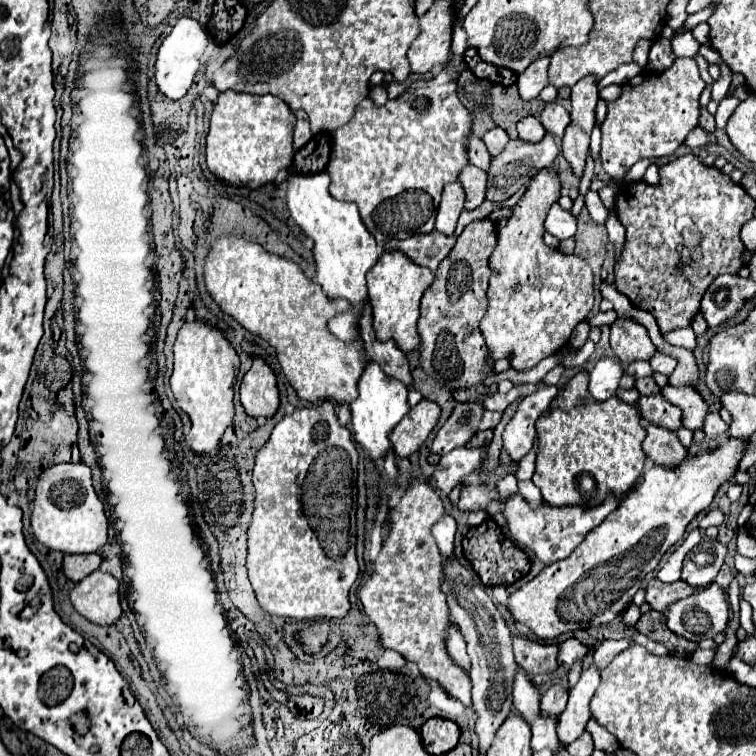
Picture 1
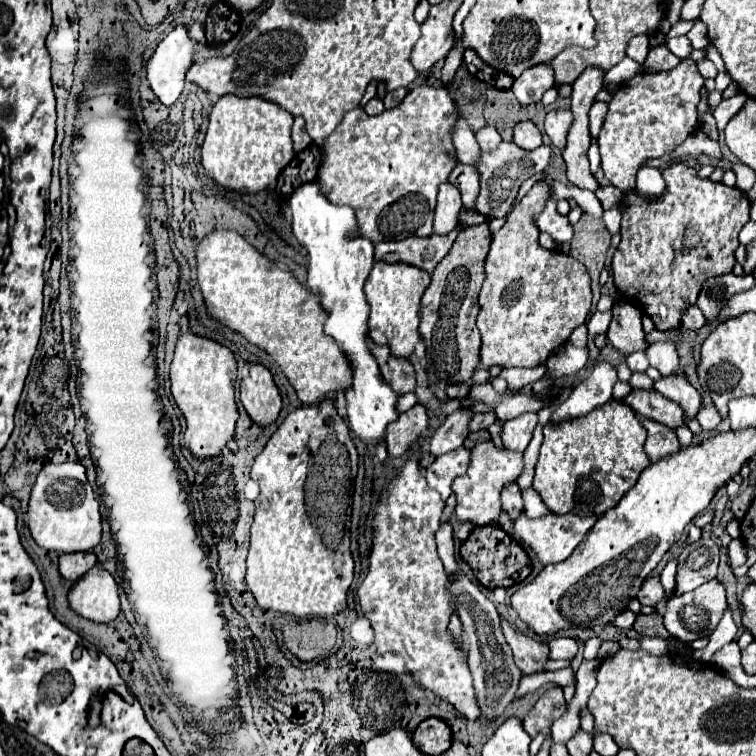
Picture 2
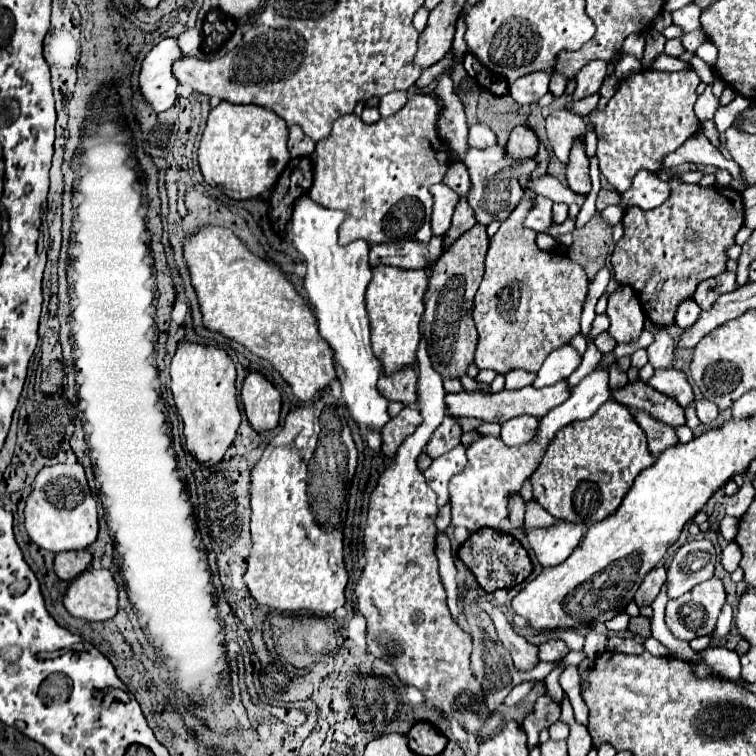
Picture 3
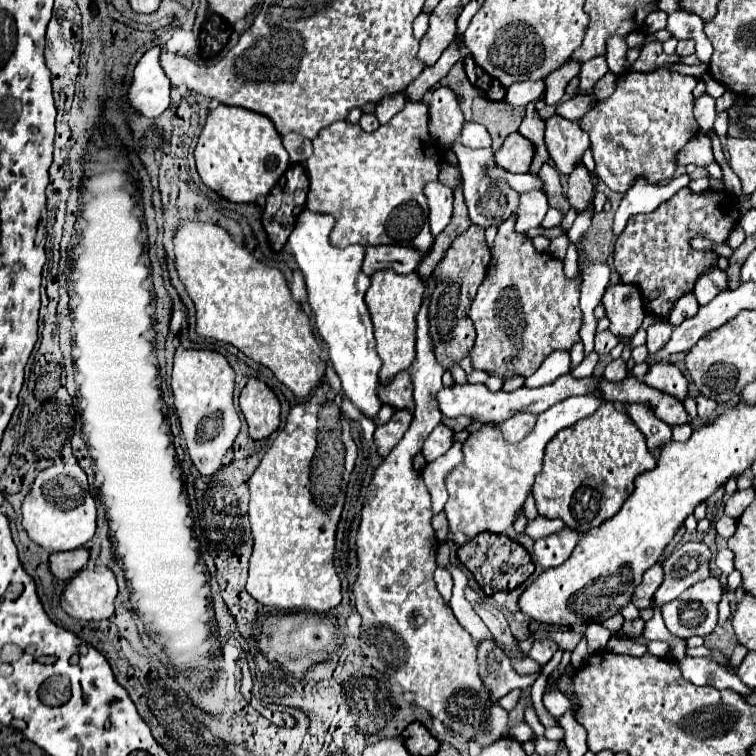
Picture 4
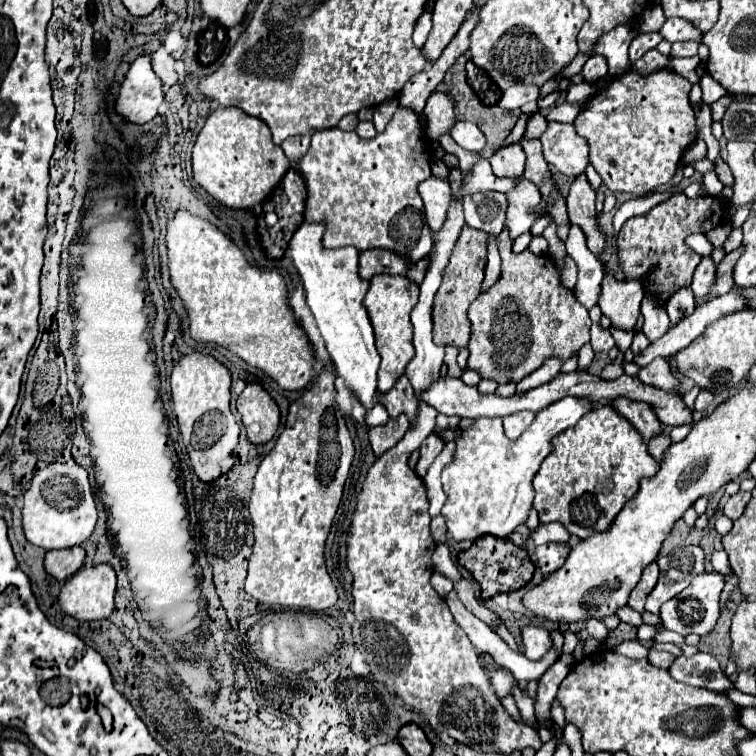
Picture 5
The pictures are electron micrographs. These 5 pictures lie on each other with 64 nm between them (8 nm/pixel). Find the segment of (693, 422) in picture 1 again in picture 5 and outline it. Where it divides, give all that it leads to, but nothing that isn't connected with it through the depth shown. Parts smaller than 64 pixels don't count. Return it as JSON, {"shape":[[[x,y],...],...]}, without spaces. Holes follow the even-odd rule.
{"shape":[[[656,358],[656,360],[652,360],[652,364],[642,366],[640,372],[638,372],[638,378],[644,384],[650,384],[650,386],[656,386],[656,388],[662,388],[662,390],[668,390],[668,392],[674,392],[676,386],[678,386],[674,372],[664,358]]]}

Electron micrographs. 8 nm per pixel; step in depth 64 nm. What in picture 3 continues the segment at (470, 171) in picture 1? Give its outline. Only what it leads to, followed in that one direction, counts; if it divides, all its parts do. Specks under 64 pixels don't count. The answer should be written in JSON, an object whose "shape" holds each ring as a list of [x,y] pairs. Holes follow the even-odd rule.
{"shape":[[[454,162],[450,164],[448,172],[444,174],[444,180],[442,180],[446,186],[450,186],[456,194],[460,196],[466,196],[468,190],[470,190],[470,180],[468,180],[468,170],[462,162]]]}

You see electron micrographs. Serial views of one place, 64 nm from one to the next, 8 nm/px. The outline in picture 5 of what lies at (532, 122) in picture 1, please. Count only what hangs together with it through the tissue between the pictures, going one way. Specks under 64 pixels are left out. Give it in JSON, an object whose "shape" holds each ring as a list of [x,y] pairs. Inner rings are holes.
{"shape":[[[512,144],[508,148],[498,150],[490,158],[490,164],[492,164],[494,176],[498,176],[498,178],[512,178],[512,176],[522,176],[524,160],[526,160],[526,154],[520,148],[520,144]]]}

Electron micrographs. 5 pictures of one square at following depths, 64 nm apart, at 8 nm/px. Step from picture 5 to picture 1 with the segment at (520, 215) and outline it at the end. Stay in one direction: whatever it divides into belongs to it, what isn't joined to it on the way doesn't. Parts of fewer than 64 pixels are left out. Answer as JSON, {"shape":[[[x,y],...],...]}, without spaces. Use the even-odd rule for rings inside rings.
{"shape":[[[552,204],[544,220],[544,228],[558,240],[566,240],[576,234],[576,218],[572,216],[572,212],[566,212],[558,204]]]}

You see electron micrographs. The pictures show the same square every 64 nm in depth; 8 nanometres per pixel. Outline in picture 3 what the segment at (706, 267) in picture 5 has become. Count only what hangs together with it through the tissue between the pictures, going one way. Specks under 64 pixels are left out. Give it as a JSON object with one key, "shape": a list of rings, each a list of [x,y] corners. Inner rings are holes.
{"shape":[[[722,272],[720,276],[714,276],[714,278],[700,282],[696,292],[694,292],[694,300],[702,310],[708,310],[720,294],[726,294],[726,292],[732,292],[732,290],[736,290],[734,274]]]}

